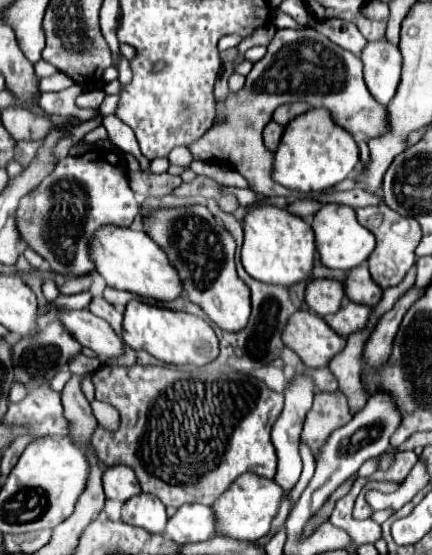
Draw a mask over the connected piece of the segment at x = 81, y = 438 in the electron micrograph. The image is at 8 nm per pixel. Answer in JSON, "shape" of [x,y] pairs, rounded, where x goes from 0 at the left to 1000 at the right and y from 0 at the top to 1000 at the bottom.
{"shape":[[[178,674],[164,677],[164,685],[150,692],[146,706],[141,706],[141,724],[150,732],[150,753],[160,753],[164,760],[174,760],[169,768],[178,768],[178,775],[169,775],[169,786],[178,800],[197,804],[197,796],[211,789],[225,757],[211,742],[211,732],[197,717],[197,710],[188,706],[188,681]]]}

